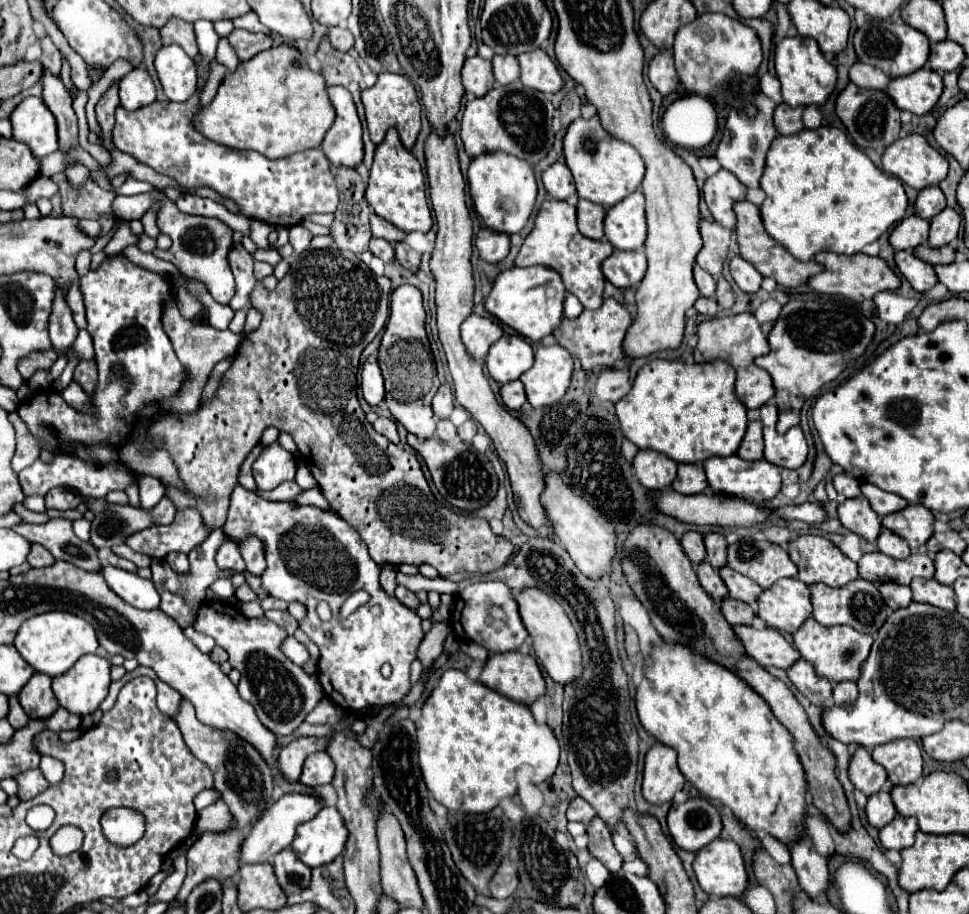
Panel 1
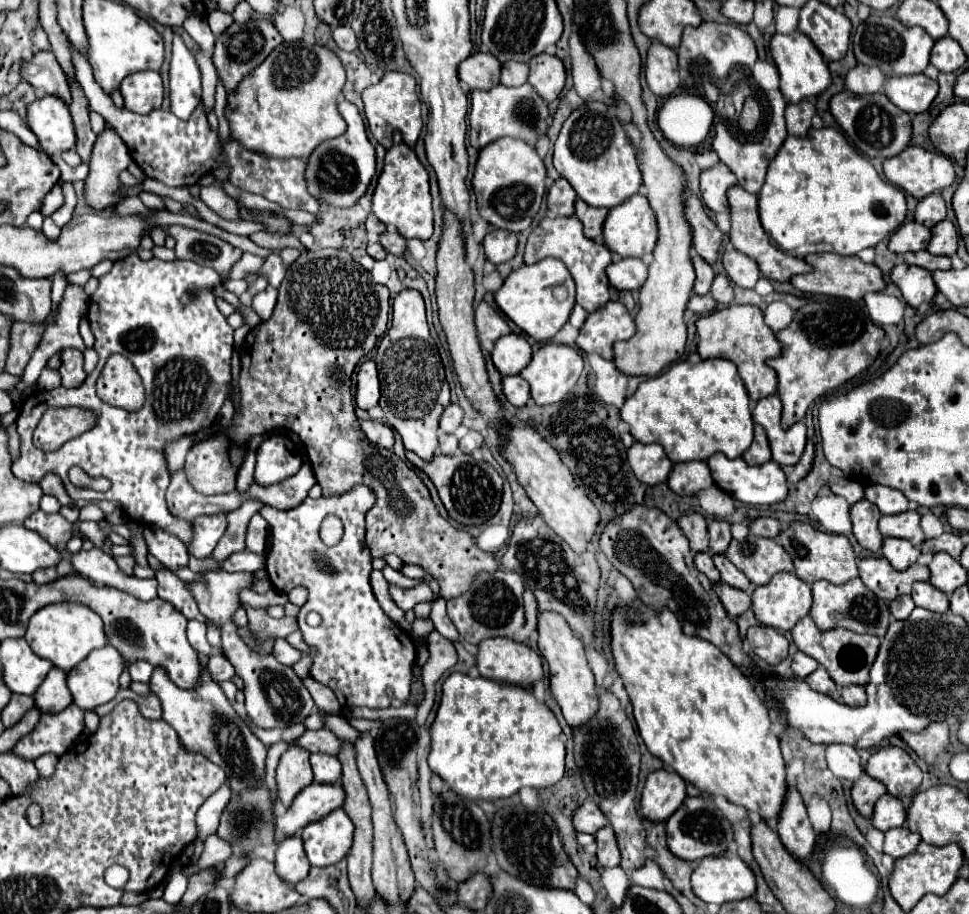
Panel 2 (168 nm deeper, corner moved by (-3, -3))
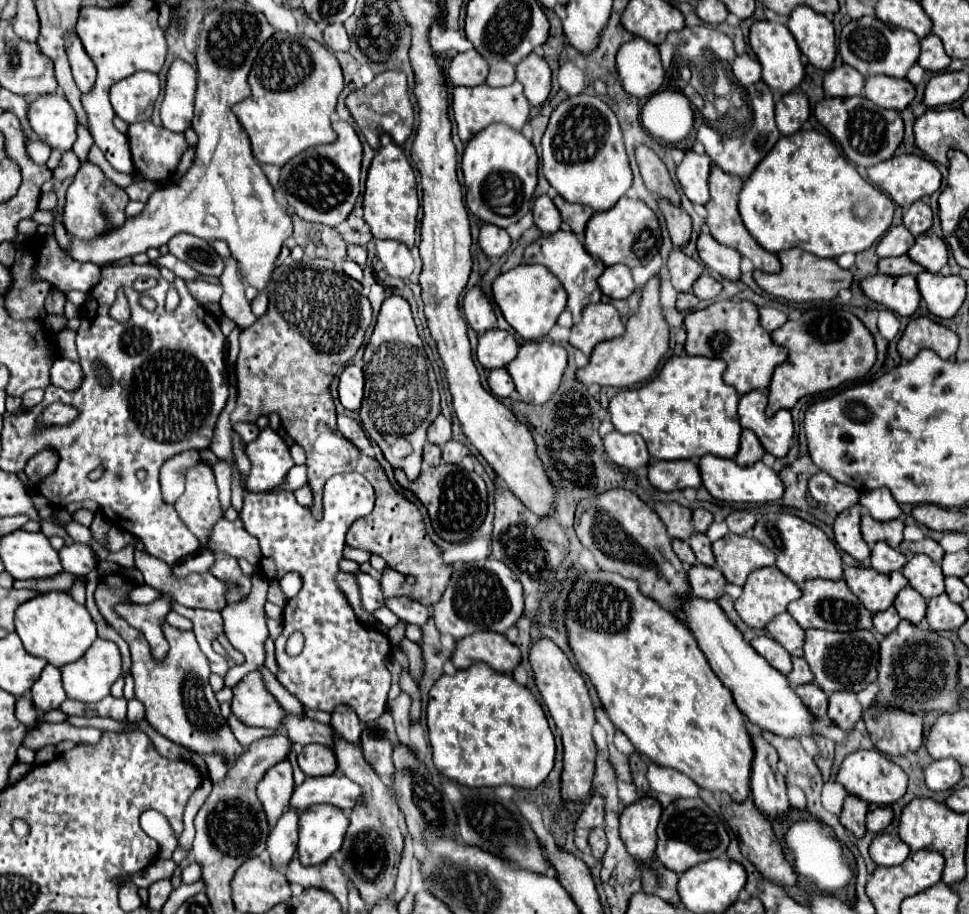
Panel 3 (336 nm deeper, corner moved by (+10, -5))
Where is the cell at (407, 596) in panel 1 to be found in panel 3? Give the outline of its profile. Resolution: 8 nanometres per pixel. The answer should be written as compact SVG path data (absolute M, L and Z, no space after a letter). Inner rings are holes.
M356 573L358 575L358 583L360 583L360 591L362 591L362 605L368 611L376 611L380 607L386 605L386 597L382 593L382 585L378 583L376 575L368 575L368 573Z

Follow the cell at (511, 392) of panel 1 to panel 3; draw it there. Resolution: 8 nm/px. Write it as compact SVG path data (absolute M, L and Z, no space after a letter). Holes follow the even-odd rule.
M494 369L488 375L488 387L496 397L510 397L514 393L514 381L506 369Z

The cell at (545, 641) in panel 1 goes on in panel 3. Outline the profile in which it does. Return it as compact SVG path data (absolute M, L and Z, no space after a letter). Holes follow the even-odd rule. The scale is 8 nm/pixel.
M540 637L532 641L530 647L530 665L534 671L536 687L556 723L556 727L562 733L562 745L564 745L564 771L562 771L562 797L564 801L584 801L590 793L592 783L592 771L594 771L594 759L596 759L596 745L592 739L592 727L596 723L594 719L594 707L586 689L586 683L582 675L572 667L566 653L546 637Z

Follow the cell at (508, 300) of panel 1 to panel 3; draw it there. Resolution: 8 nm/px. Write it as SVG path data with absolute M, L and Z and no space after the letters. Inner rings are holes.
M518 265L496 277L492 283L494 303L500 307L504 319L512 325L524 341L536 341L548 335L558 315L566 307L566 291L562 283L544 265Z

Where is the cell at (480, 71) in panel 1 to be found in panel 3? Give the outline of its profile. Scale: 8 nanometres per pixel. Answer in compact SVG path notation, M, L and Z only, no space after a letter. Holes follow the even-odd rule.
M474 49L456 55L448 69L450 81L454 85L464 85L464 87L482 85L486 81L486 75L488 75L488 63Z

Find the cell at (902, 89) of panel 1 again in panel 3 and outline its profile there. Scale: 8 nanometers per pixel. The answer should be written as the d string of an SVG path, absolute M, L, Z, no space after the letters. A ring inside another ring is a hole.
M878 75L866 79L866 97L884 109L904 111L916 97L916 89L908 79Z

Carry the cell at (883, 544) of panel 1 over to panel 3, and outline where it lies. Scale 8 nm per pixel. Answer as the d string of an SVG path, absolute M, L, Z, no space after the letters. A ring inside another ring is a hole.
M880 541L874 545L872 549L872 555L870 555L870 565L878 571L878 573L892 573L892 571L898 571L906 565L906 557L892 549L888 543Z

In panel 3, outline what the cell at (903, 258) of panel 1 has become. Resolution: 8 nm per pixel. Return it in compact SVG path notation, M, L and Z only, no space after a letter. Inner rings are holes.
M876 273L872 277L866 277L860 285L870 299L882 303L884 307L888 307L890 311L902 317L910 317L918 309L920 291L914 275L890 277L890 275Z

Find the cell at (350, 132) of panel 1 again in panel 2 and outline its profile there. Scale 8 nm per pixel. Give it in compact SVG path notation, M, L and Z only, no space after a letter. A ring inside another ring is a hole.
M341 99L339 115L347 121L347 131L337 139L327 139L311 153L305 169L305 181L309 193L313 193L317 201L333 207L353 207L375 175L375 147L369 143L363 119L353 103Z

